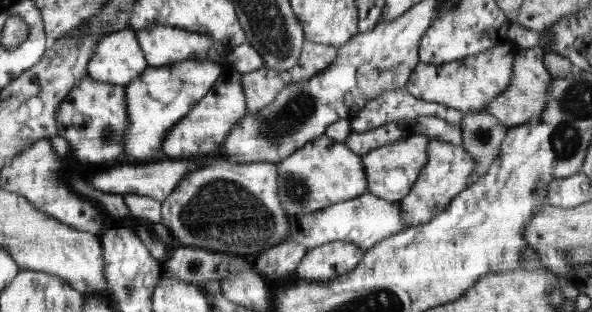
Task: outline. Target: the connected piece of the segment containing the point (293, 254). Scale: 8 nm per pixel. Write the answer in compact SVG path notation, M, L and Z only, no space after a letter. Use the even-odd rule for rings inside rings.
M285 240L260 252L253 268L256 273L271 283L280 280L287 273L293 274L305 252L306 248L300 244Z

